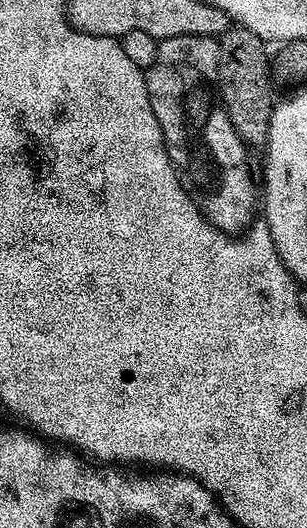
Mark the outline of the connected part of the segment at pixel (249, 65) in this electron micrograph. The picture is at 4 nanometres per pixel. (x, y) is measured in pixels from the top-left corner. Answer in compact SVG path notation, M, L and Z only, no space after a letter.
M235 28L220 39L219 45L221 51L217 61L215 86L218 91L221 89L221 98L225 101L223 103L225 115L231 120L235 132L241 137L246 147L264 147L269 141L269 125L271 124L271 116L275 105L275 97L273 98L273 82L275 83L275 78L271 73L271 54L265 51L265 46L267 46L266 39L255 36L255 32L250 30Z

